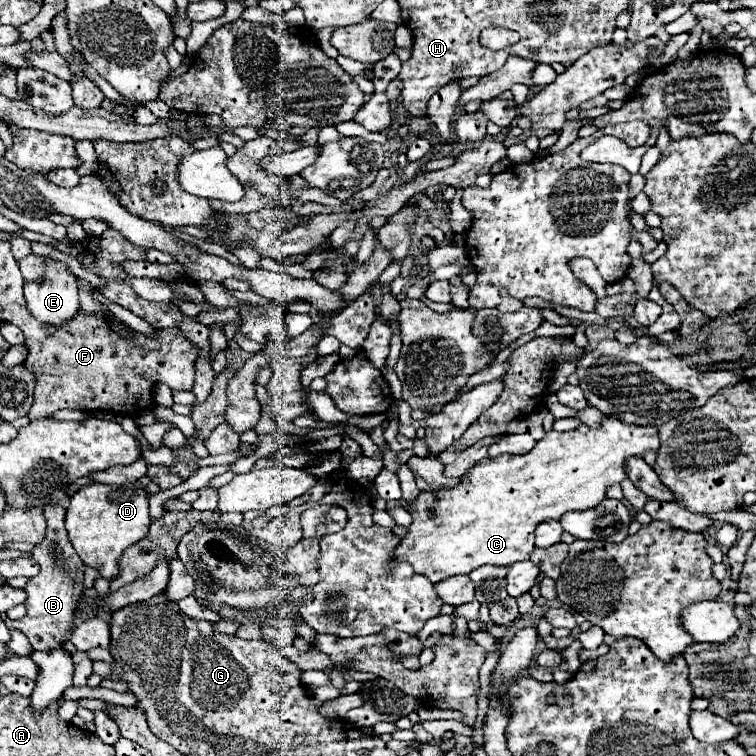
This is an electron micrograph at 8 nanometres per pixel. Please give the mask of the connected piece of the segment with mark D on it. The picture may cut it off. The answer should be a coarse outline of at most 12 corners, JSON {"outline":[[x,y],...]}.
{"outline":[[92,483],[70,497],[66,531],[104,579],[150,527],[134,483]]}

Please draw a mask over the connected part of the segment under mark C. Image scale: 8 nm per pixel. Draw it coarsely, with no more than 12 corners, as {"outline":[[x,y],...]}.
{"outline":[[602,417],[420,493],[396,547],[432,583],[530,559],[534,529],[588,509],[658,451]]}

